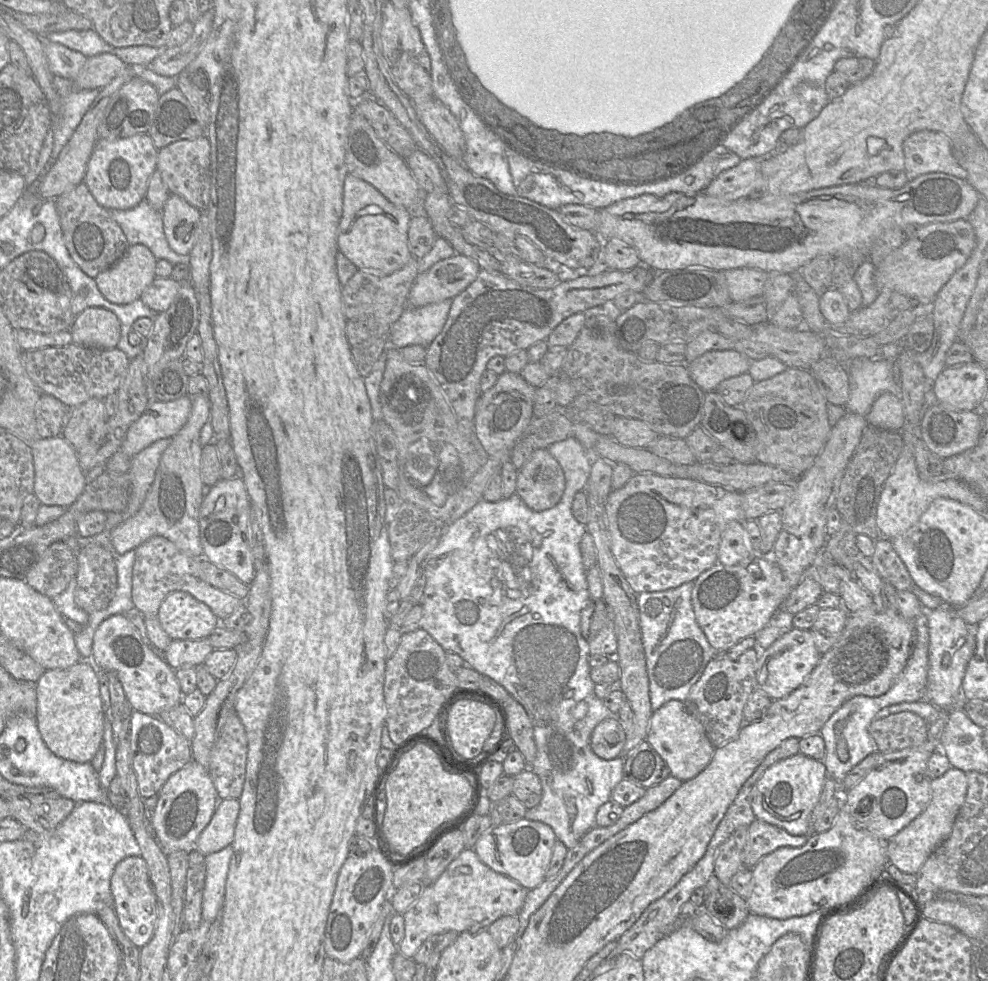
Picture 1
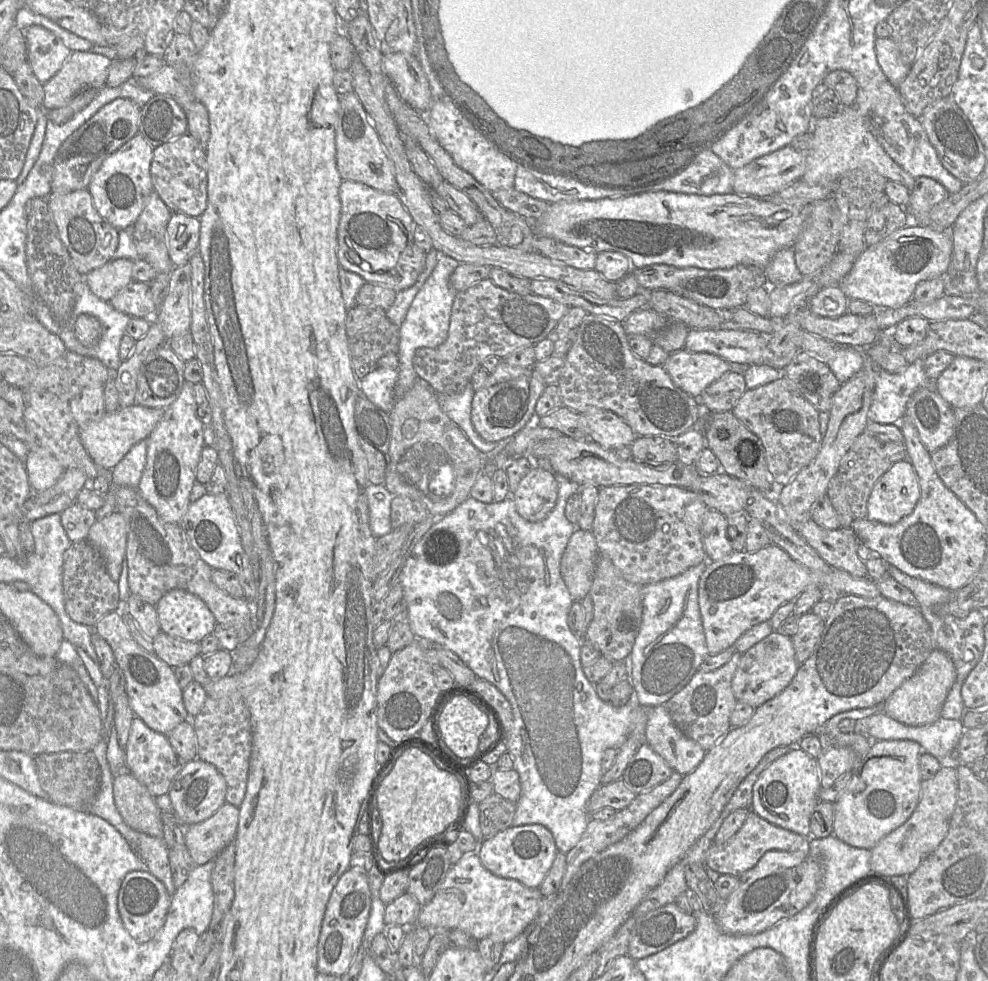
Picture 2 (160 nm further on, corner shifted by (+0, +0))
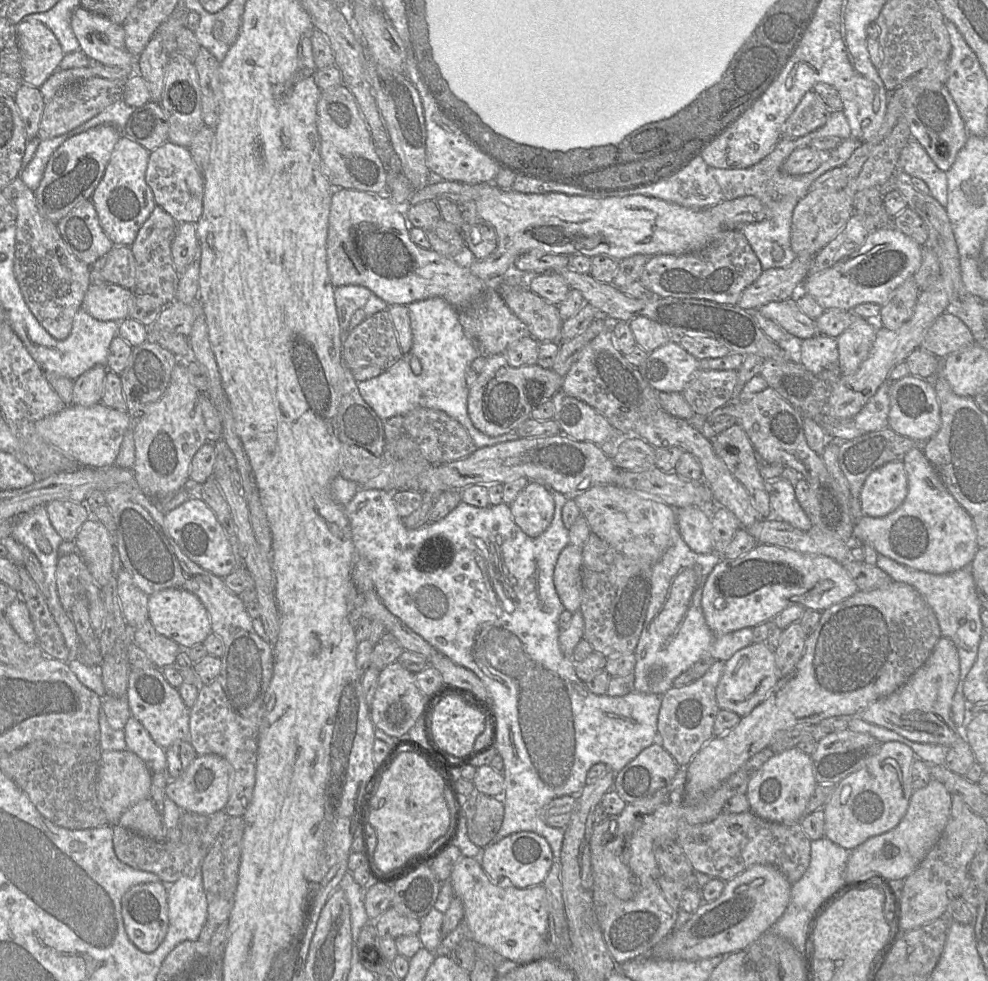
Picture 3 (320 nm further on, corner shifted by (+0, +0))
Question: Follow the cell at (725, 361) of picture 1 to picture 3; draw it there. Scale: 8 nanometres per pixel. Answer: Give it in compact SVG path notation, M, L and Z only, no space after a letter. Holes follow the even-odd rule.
M669 341L650 352L645 362L637 368L642 377L656 391L681 393L692 376L699 370L699 360L686 352L677 341Z

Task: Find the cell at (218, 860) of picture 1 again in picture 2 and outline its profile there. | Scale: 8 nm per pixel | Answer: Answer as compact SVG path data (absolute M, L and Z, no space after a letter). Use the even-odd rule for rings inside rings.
M210 860L203 865L197 865L190 873L186 882L176 888L171 895L171 903L165 923L153 939L165 939L168 945L173 945L182 930L193 929L199 936L208 931L214 907L214 893L211 875L215 861Z

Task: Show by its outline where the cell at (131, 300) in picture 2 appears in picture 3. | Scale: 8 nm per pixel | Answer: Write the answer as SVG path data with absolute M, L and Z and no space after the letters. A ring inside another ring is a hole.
M90 283L80 308L97 320L120 322L128 318L134 299L130 289L116 284Z

